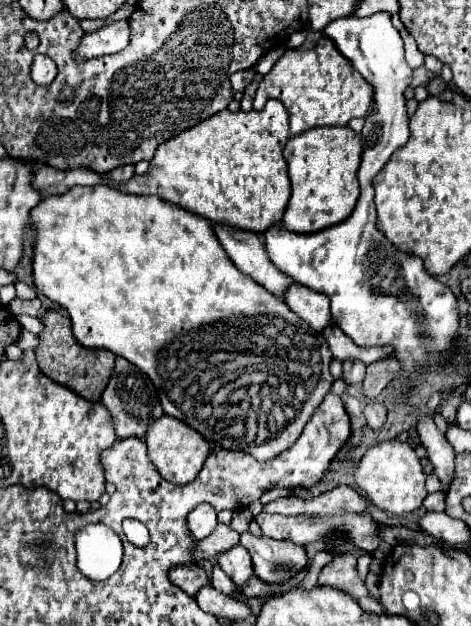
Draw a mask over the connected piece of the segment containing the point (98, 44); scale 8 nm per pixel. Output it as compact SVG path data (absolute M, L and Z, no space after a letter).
M129 21L111 23L109 27L103 27L101 31L85 33L77 51L85 59L109 55L109 53L119 53L129 45L129 39L131 39L129 31L131 31Z

